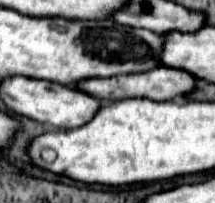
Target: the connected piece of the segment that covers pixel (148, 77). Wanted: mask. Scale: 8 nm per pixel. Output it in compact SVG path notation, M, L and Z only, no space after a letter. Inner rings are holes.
M156 67L152 71L144 71L144 73L132 73L132 75L116 75L116 77L106 77L106 79L82 79L78 83L74 83L76 89L86 91L98 99L126 99L126 97L146 97L146 99L154 99L154 101L166 101L166 99L174 99L178 95L190 93L194 87L194 77L188 75L186 71L180 69L170 69L170 67Z

